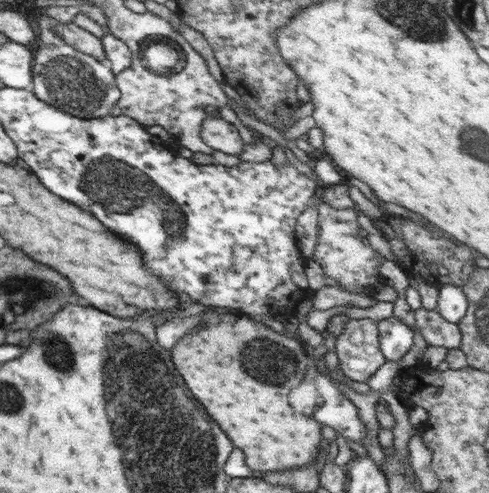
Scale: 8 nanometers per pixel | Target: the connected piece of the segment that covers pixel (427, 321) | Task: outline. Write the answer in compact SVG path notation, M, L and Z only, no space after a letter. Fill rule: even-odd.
M421 306L415 310L414 320L416 328L429 345L448 349L460 348L462 340L460 327L447 321L437 310L427 310Z

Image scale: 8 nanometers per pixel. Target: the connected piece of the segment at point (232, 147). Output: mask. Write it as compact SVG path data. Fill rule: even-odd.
M217 113L209 115L202 122L200 136L214 150L236 156L240 152L244 152L244 142L238 133L238 129L228 121L222 119Z

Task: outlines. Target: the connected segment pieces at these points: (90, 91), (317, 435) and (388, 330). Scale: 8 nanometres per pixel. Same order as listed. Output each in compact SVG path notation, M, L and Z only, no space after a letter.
M42 15L38 28L40 35L36 40L34 68L32 68L33 84L31 89L38 99L66 111L70 115L83 119L91 119L110 115L114 104L120 100L121 92L116 84L116 75L107 62L83 54L66 44L52 32L53 19Z
M206 314L194 332L173 346L172 362L192 394L206 406L234 446L246 454L246 465L266 474L314 463L323 442L320 418L298 414L288 402L290 388L303 381L310 362L304 344L294 334L278 333L242 314Z
M394 316L377 322L377 326L380 348L386 360L400 362L413 346L414 331Z

